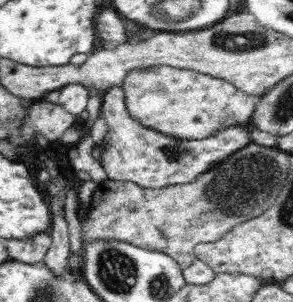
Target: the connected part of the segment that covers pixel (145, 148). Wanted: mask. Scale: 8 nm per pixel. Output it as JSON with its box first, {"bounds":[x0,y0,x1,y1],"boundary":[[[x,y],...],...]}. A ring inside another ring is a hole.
{"bounds":[100,86,252,189],"boundary":[[[114,86],[107,89],[102,96],[100,117],[107,123],[108,131],[100,143],[102,152],[100,162],[111,180],[132,182],[146,189],[160,189],[173,185],[189,184],[198,176],[207,174],[221,161],[225,161],[234,152],[245,148],[252,142],[252,134],[247,124],[227,126],[227,128],[218,130],[214,135],[201,138],[201,140],[183,140],[176,136],[168,136],[168,134],[157,132],[152,128],[143,126],[129,114],[125,95],[121,87]]]}

